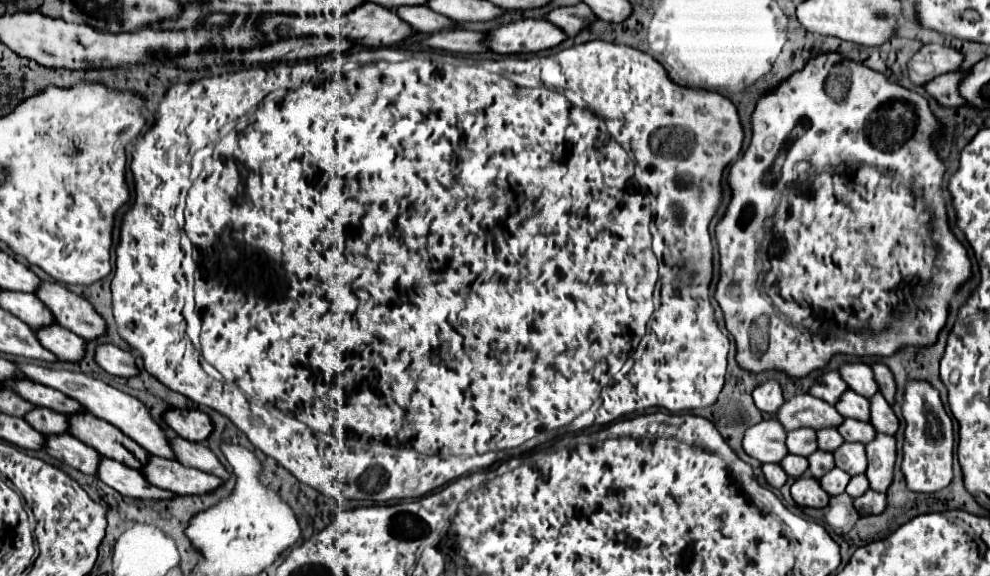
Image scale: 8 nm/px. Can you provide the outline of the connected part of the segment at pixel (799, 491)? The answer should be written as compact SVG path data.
M804 475L798 477L792 483L792 497L800 507L826 507L828 505L828 495L826 491L822 491L818 479Z

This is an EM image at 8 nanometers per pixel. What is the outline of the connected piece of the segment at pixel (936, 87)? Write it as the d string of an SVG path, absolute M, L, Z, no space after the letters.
M946 73L946 75L938 75L932 81L928 81L924 85L926 93L932 95L938 105L942 107L960 107L962 105L962 97L958 95L958 83L962 79L964 73Z

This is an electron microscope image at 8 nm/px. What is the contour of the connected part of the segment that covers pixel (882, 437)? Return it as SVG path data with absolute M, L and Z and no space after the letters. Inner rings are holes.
M876 433L876 437L866 443L868 469L866 477L870 481L870 489L884 493L892 483L892 469L896 461L896 439L886 433Z

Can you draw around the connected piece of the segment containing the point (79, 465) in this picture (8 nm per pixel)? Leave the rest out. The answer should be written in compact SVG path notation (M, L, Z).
M70 433L46 435L42 449L50 457L54 457L54 459L58 459L58 461L62 461L62 463L66 463L66 465L70 465L70 467L74 467L82 473L96 475L96 465L98 465L98 459L100 459L98 451L94 451L86 443L78 441Z

